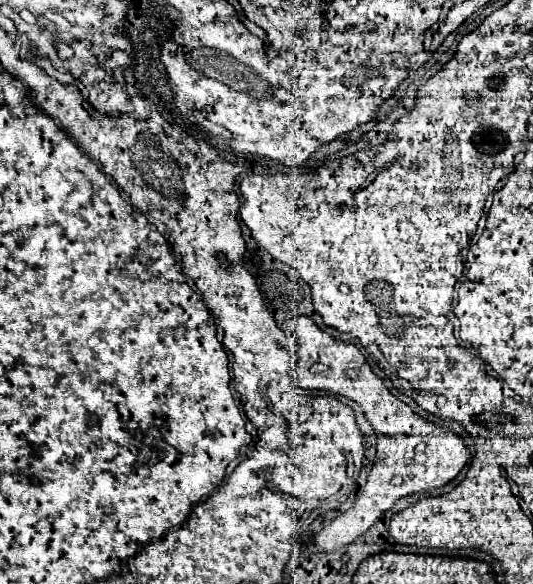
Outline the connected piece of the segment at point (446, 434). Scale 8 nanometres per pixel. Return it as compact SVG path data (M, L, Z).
M297 316L295 320L299 336L297 384L303 390L325 390L357 402L377 434L377 458L369 472L365 490L359 494L351 510L339 514L313 540L317 552L327 554L353 544L377 520L381 520L399 498L409 494L429 494L431 490L455 480L469 460L469 450L463 440L447 426L431 424L429 420L413 414L407 404L395 398L385 388L383 380L373 374L357 346L331 338L309 316Z

